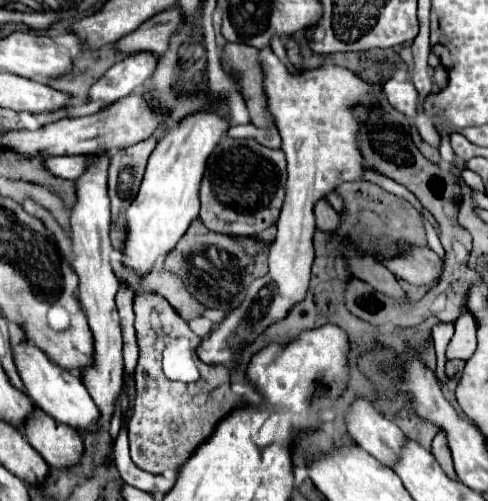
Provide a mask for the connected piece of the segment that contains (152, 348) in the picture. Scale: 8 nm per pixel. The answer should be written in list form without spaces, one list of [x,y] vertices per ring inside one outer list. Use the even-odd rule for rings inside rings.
[[[138,293],[134,299],[134,313],[136,313],[136,337],[138,337],[138,347],[140,347],[140,357],[138,357],[138,365],[136,365],[136,405],[134,405],[134,415],[128,423],[128,431],[130,431],[130,457],[136,463],[136,467],[140,467],[142,471],[148,473],[164,473],[166,469],[178,469],[178,465],[182,465],[182,461],[186,461],[186,457],[194,451],[194,445],[200,445],[208,433],[212,433],[214,423],[218,423],[218,419],[222,419],[226,413],[230,413],[232,407],[236,407],[236,399],[238,405],[242,403],[242,397],[234,395],[230,391],[230,375],[228,369],[224,365],[208,365],[204,361],[198,359],[196,355],[196,347],[202,343],[202,339],[198,335],[192,333],[192,329],[188,327],[188,323],[174,311],[174,307],[158,293]],[[174,337],[186,337],[190,339],[192,345],[192,355],[194,361],[200,365],[200,375],[204,381],[198,383],[178,383],[178,381],[170,381],[164,371],[160,369],[160,361],[162,361],[162,351],[166,347],[166,343]]]

